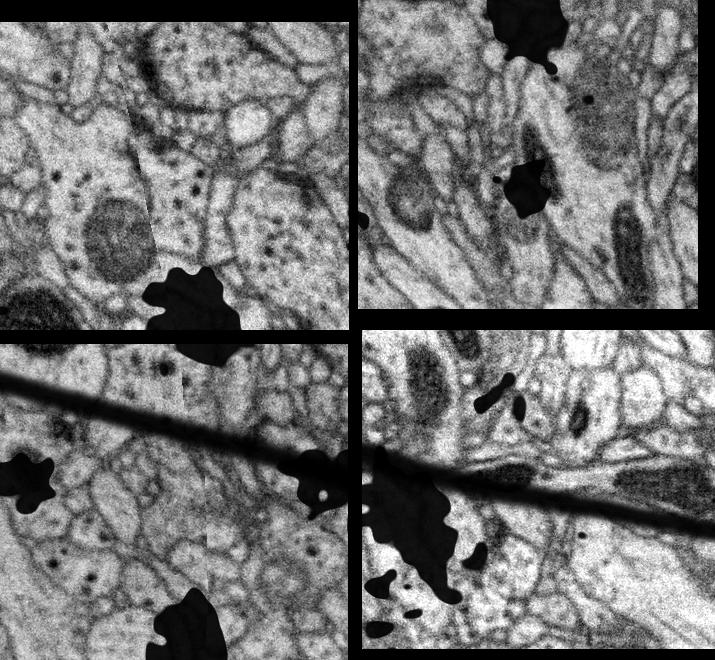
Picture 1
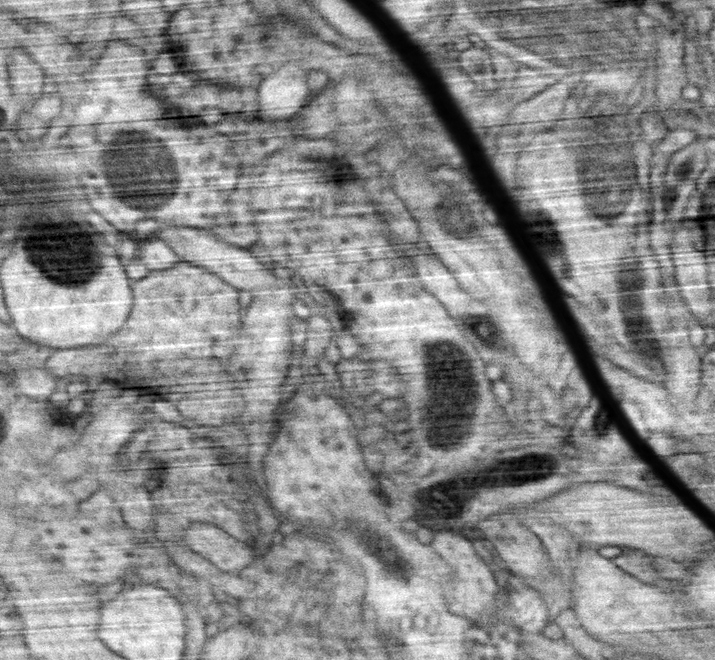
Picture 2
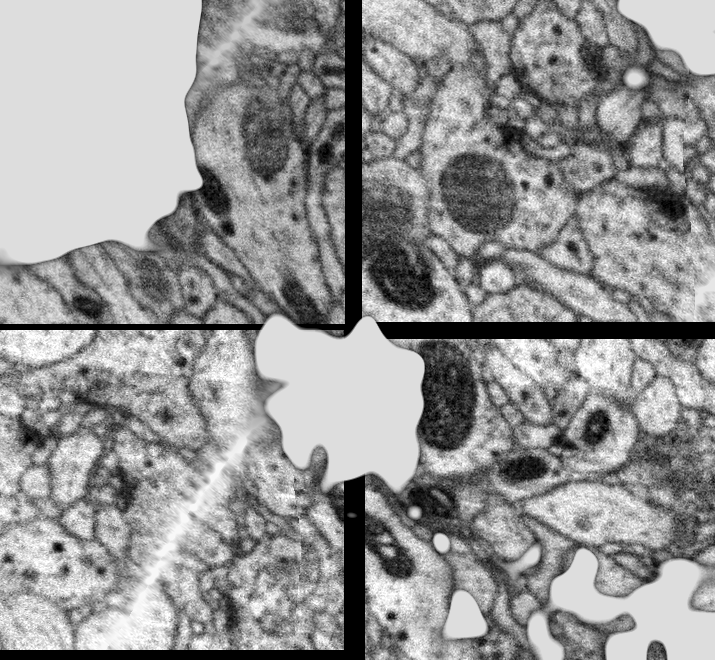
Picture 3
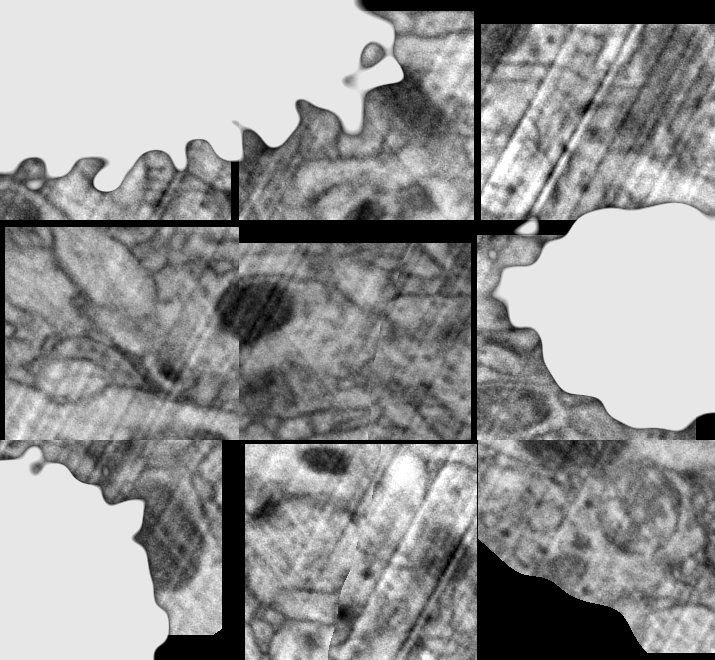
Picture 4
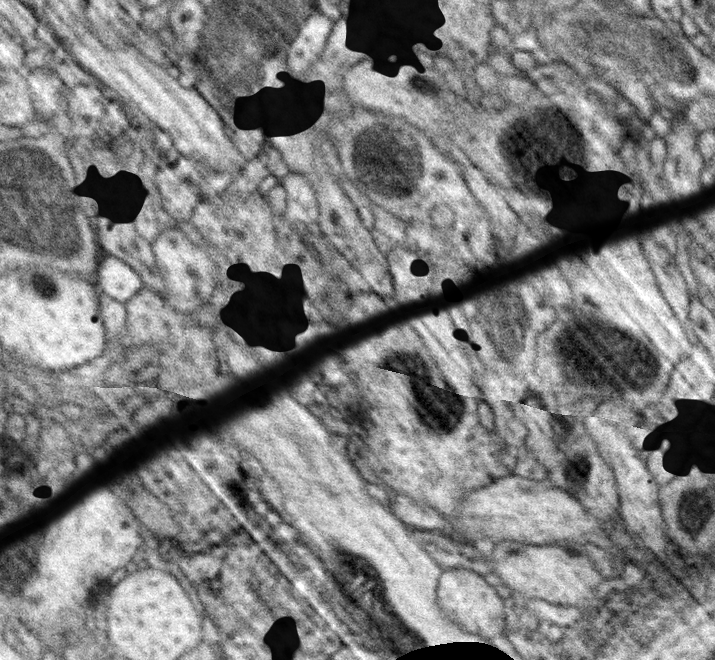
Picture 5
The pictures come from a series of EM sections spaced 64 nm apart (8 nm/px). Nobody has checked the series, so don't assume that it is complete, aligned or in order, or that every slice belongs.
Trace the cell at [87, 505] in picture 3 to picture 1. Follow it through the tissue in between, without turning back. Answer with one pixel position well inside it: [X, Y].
[92, 531]

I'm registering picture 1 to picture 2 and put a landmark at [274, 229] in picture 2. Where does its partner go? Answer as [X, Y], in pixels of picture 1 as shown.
[246, 249]

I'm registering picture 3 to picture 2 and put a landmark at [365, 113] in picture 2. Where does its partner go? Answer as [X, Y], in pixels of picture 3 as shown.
[695, 117]

